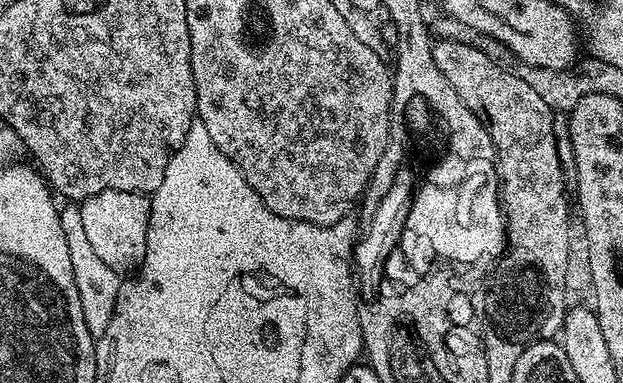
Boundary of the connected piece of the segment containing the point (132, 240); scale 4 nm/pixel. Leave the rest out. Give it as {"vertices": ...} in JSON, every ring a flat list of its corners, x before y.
{"vertices":[[106,190,102,194,94,194,79,205,82,227,86,229,90,247,97,252,98,258,102,258,102,262,106,262,106,266,110,266,110,270,132,274,139,269,146,254,151,205,151,199,145,193,122,190]]}

